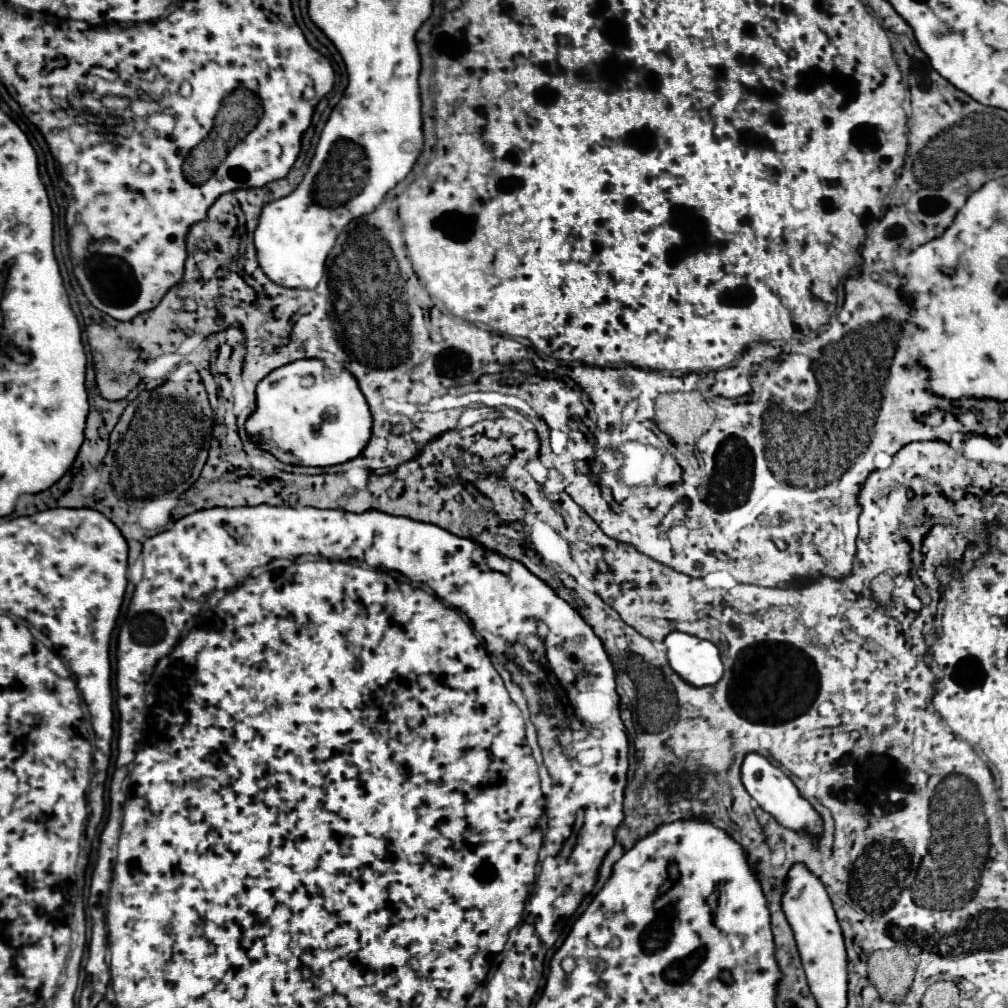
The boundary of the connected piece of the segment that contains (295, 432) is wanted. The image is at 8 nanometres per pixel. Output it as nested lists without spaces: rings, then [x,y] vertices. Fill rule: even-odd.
[[[298,359],[268,373],[268,377],[264,377],[256,387],[256,403],[256,413],[252,413],[246,423],[248,433],[260,443],[260,447],[288,465],[330,467],[346,463],[362,453],[372,435],[372,413],[356,377],[348,369],[328,371],[320,359]],[[306,377],[312,377],[310,385],[306,385]]]

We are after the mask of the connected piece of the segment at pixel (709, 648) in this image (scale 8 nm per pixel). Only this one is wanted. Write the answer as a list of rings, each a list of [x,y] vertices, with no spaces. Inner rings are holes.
[[[672,631],[666,635],[664,645],[668,649],[670,667],[690,685],[704,687],[720,681],[722,661],[714,643],[682,631]]]

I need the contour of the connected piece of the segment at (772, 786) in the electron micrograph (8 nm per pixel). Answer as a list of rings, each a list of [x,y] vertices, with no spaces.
[[[748,753],[742,761],[742,783],[748,791],[748,795],[752,799],[756,799],[756,803],[768,811],[780,825],[788,827],[788,829],[806,829],[810,831],[814,837],[820,835],[822,829],[822,821],[818,817],[818,813],[812,809],[812,805],[798,793],[796,785],[790,781],[788,775],[784,775],[782,769],[778,769],[776,765],[772,765],[764,755],[760,753]]]

